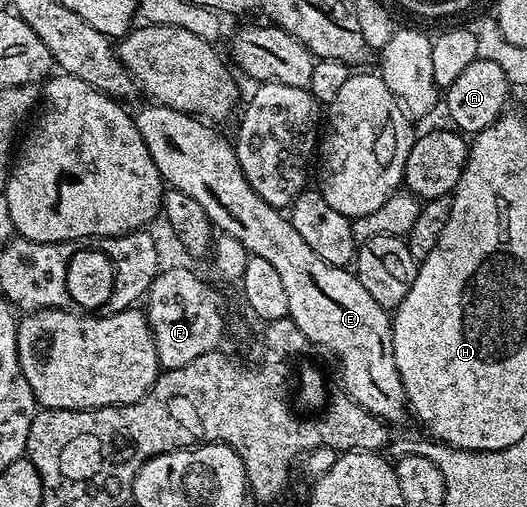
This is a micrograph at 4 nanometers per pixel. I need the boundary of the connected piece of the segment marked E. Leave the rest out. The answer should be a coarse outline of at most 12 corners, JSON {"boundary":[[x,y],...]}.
{"boundary":[[135,109],[169,189],[266,258],[339,387],[395,426],[409,411],[392,316],[322,262],[246,182],[211,123]]}

